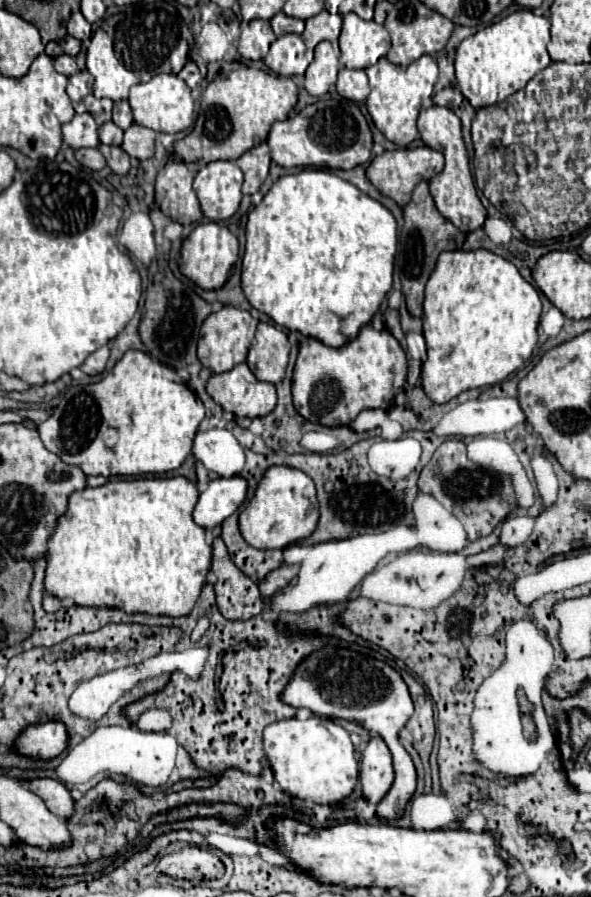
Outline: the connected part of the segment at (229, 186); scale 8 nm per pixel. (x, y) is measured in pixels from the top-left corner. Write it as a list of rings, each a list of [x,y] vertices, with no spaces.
[[[212,161],[194,179],[202,213],[210,221],[224,221],[238,211],[242,199],[240,187],[242,171],[234,161]]]

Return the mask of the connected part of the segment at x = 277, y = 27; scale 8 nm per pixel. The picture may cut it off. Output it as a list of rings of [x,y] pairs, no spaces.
[[[278,13],[270,19],[272,29],[276,33],[276,37],[282,37],[286,33],[302,33],[304,31],[304,21],[302,19],[294,19],[294,17],[286,17],[284,13]]]

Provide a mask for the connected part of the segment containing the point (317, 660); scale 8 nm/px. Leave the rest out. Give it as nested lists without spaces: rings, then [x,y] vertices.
[[[324,645],[322,649],[310,653],[310,657],[304,657],[302,665],[294,669],[294,677],[290,679],[290,685],[286,685],[282,701],[286,701],[286,705],[292,705],[296,709],[304,707],[316,715],[358,723],[360,727],[380,735],[394,757],[396,779],[388,795],[378,803],[378,817],[394,821],[404,815],[406,805],[416,791],[416,769],[410,755],[398,741],[398,731],[406,725],[406,721],[414,713],[408,687],[400,677],[400,673],[396,673],[384,661],[366,659],[358,653],[352,653],[350,649]]]

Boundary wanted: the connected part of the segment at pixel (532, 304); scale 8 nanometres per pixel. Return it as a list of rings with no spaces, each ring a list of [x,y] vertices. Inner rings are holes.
[[[444,251],[436,269],[426,283],[424,299],[424,337],[428,359],[422,365],[422,387],[434,403],[448,403],[462,391],[494,385],[521,370],[538,343],[538,321],[542,301],[538,291],[520,275],[520,271],[504,257],[488,251]]]

